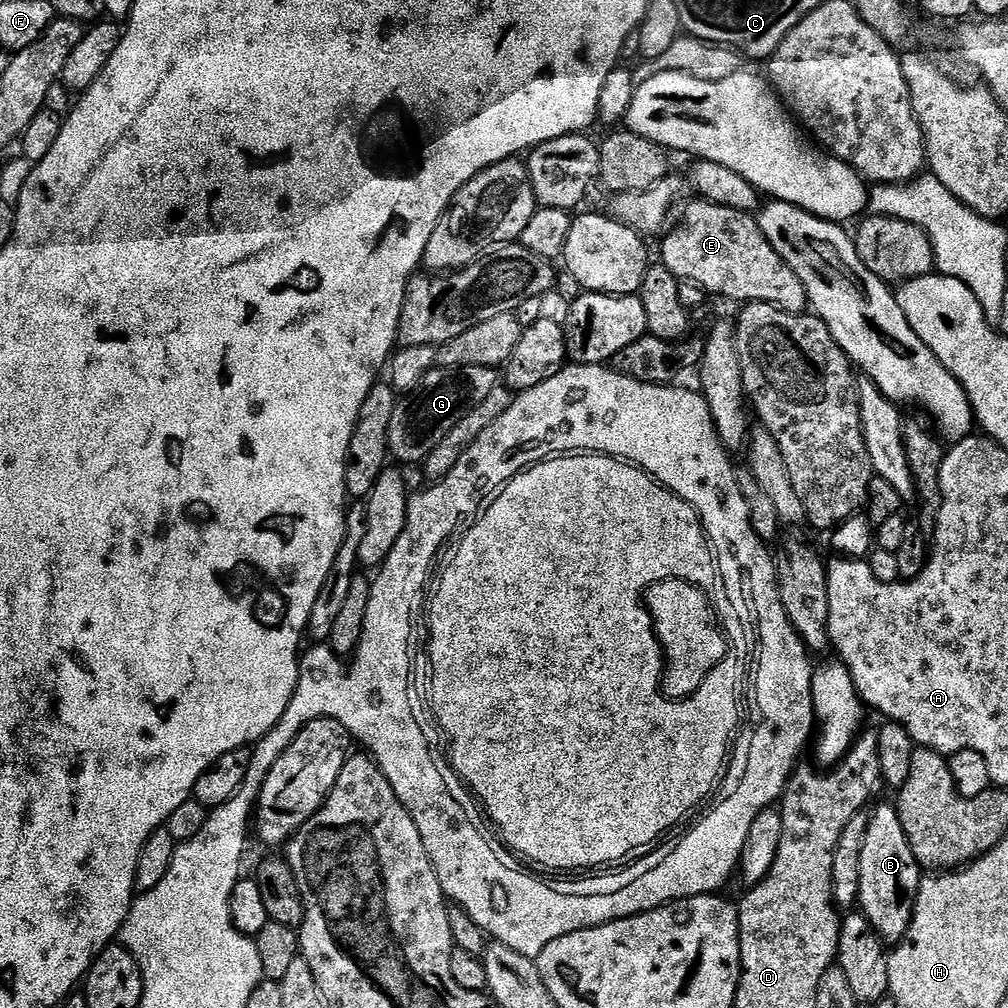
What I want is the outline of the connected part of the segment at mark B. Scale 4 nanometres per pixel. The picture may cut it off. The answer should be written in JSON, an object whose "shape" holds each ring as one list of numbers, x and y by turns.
{"shape":[[891,803,871,809,866,826,866,842,862,842,862,874,858,908,873,931,885,945,895,946,906,934,912,921,916,895,920,889,922,869,902,830,895,807]]}

